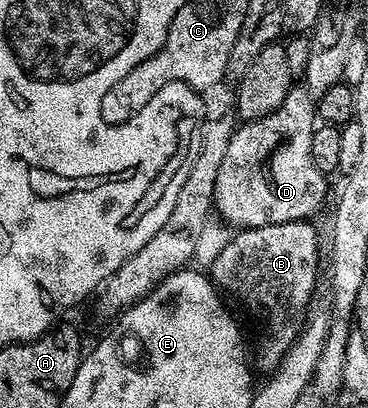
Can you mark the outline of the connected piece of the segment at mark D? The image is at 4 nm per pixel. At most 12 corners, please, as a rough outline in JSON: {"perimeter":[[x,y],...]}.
{"perimeter":[[314,96],[241,122],[212,198],[236,229],[318,214]]}

